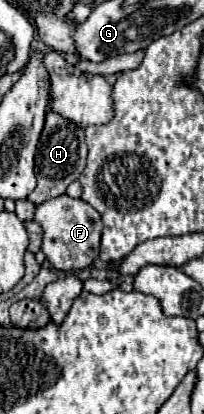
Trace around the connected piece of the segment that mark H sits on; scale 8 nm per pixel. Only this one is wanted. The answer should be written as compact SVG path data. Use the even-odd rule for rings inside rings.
M48 110L46 114L46 124L38 142L38 150L36 150L36 178L38 178L38 186L36 190L28 196L30 202L34 202L36 206L56 198L60 194L66 192L66 186L74 180L78 180L78 176L82 174L84 166L86 166L86 140L84 140L84 130L76 124L72 124L70 120L62 118L60 114Z

